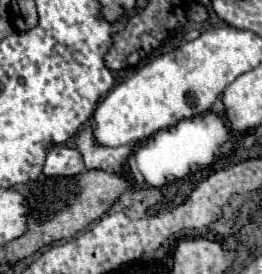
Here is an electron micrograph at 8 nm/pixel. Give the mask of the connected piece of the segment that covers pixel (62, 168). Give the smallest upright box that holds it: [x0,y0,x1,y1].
[44,145,86,177]

